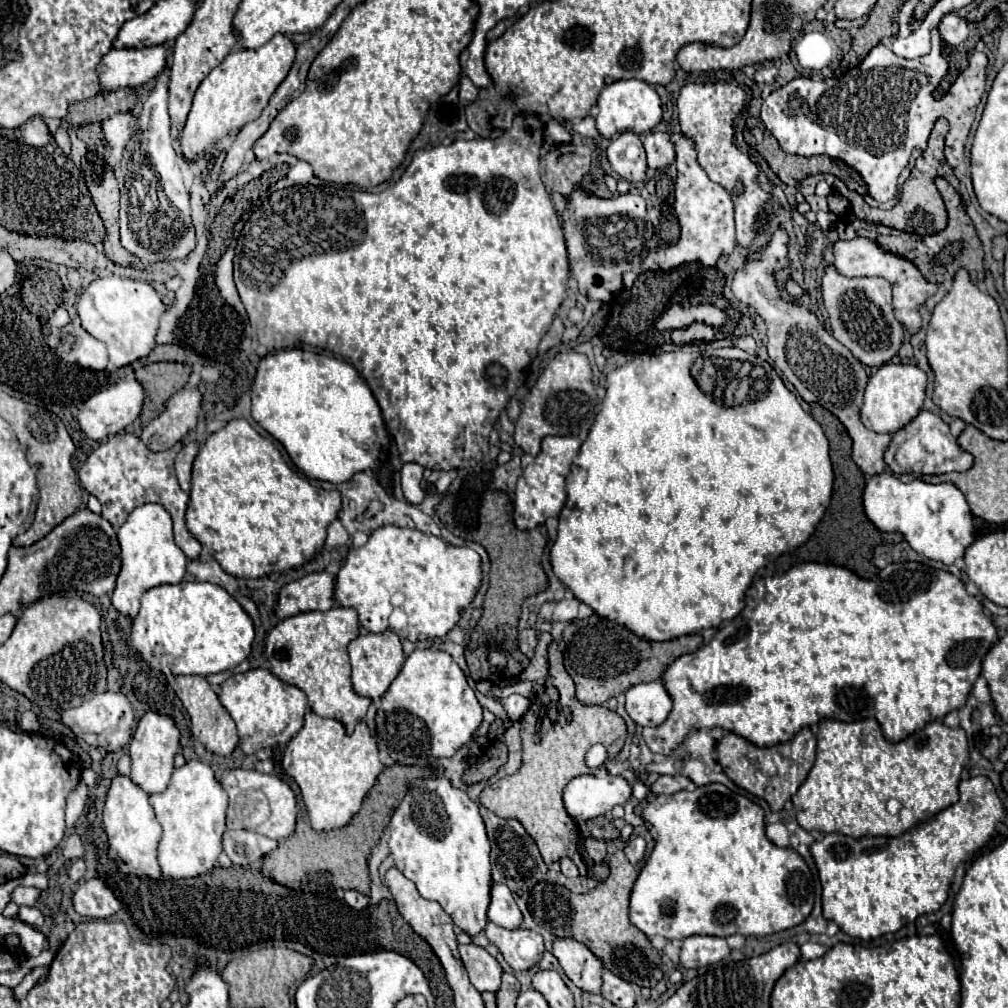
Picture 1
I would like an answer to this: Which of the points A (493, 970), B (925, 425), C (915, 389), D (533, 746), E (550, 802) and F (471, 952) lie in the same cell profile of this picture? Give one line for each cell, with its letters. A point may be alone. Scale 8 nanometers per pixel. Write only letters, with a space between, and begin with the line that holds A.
A F
B
C
D E

